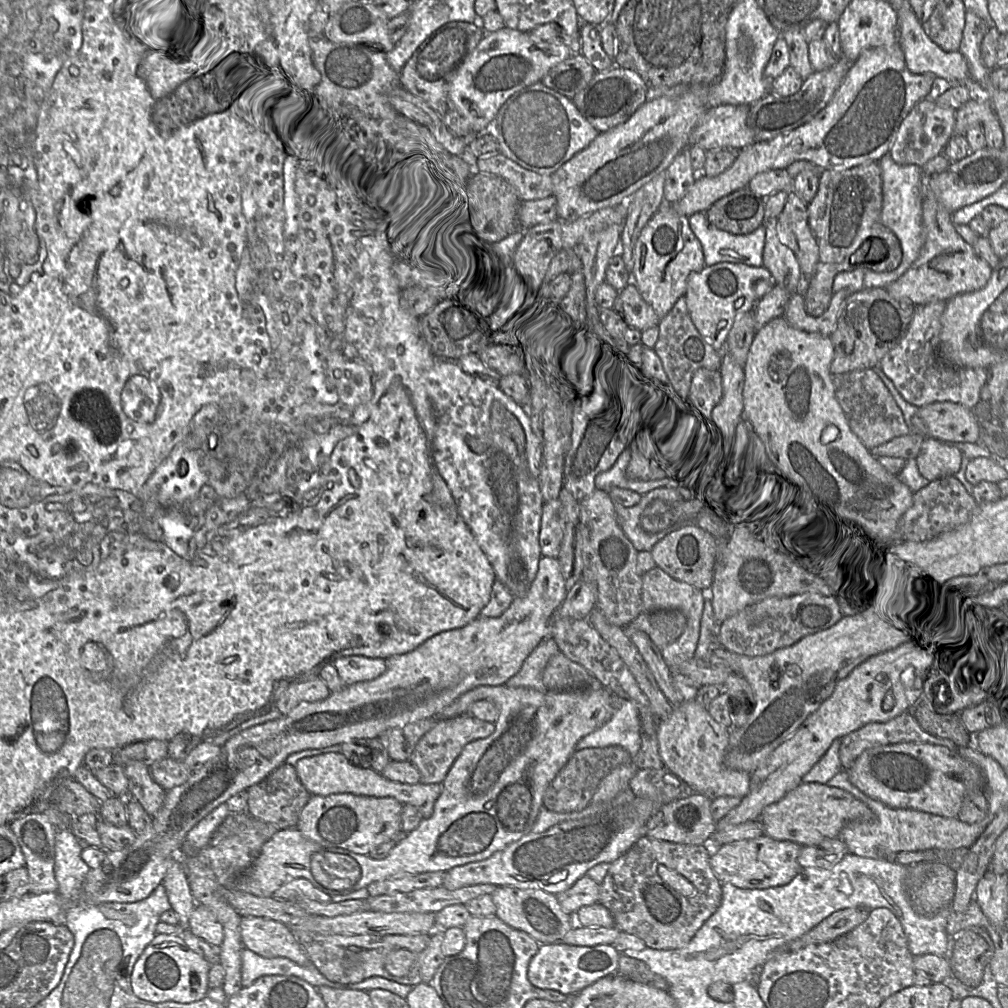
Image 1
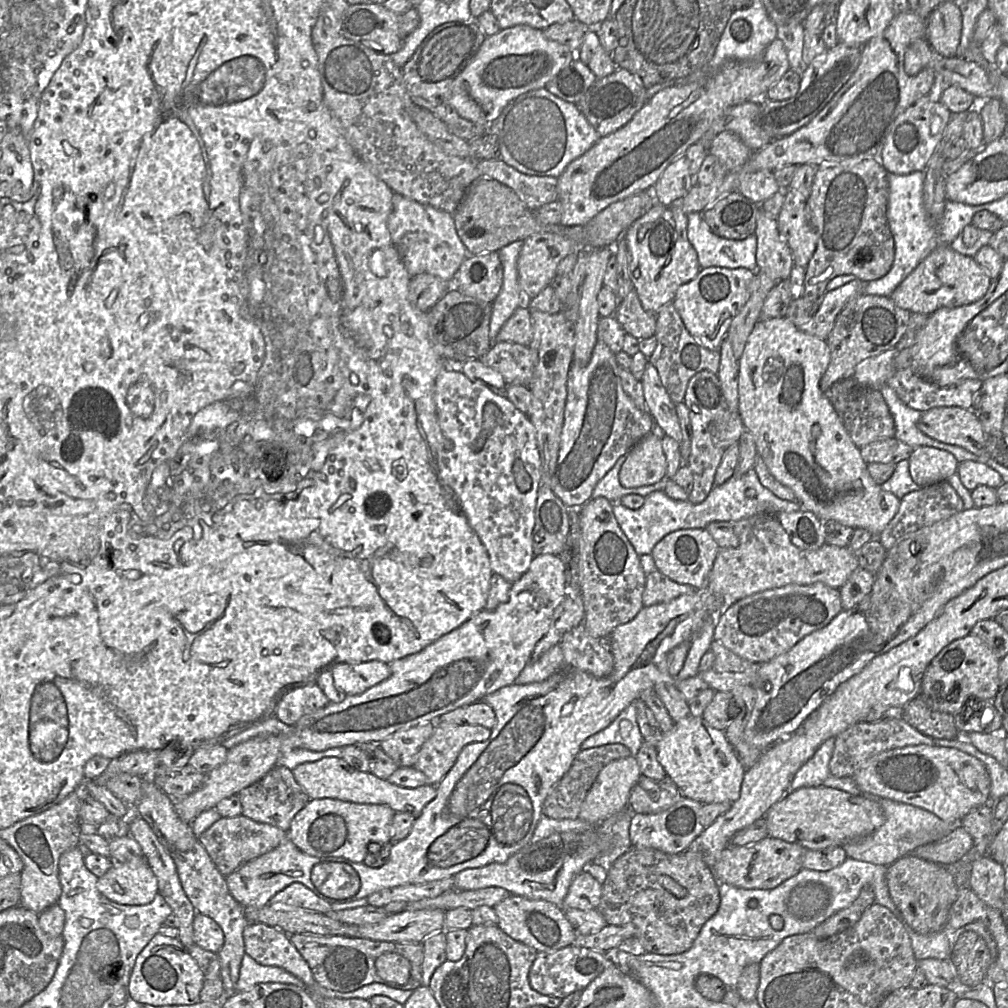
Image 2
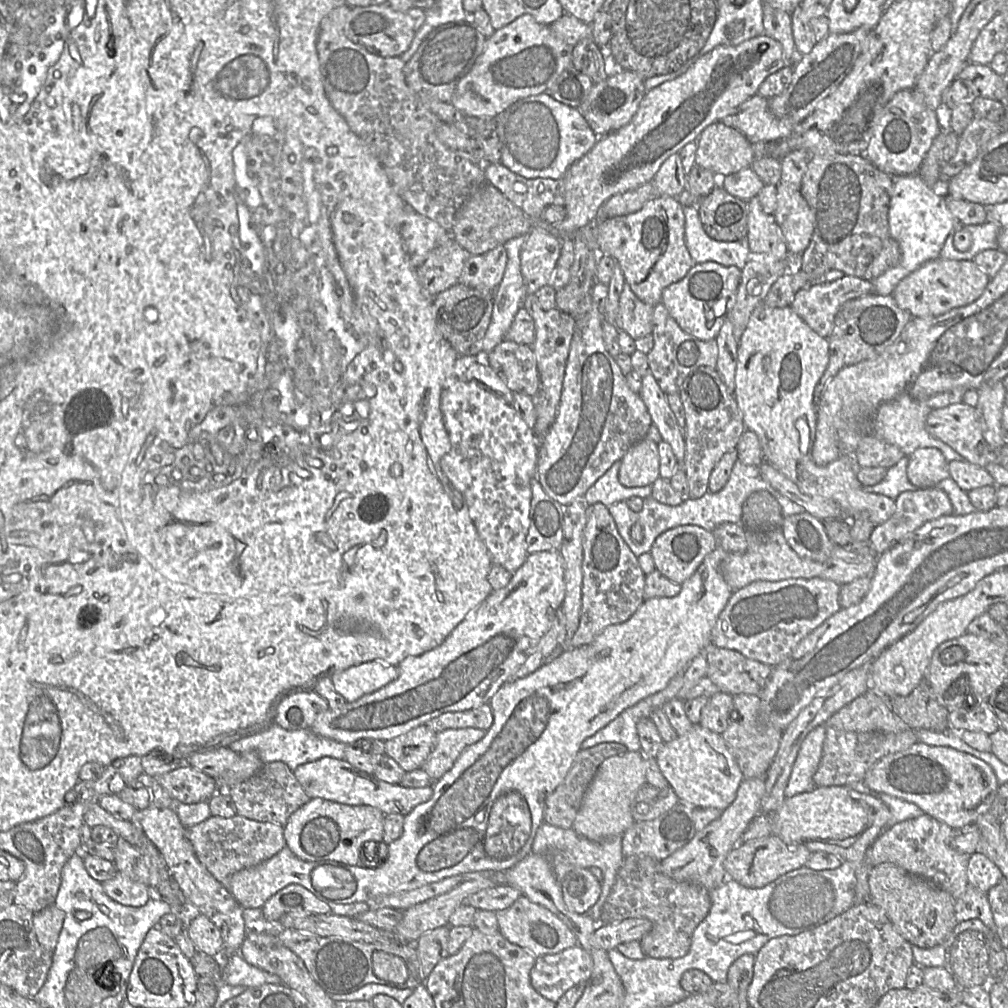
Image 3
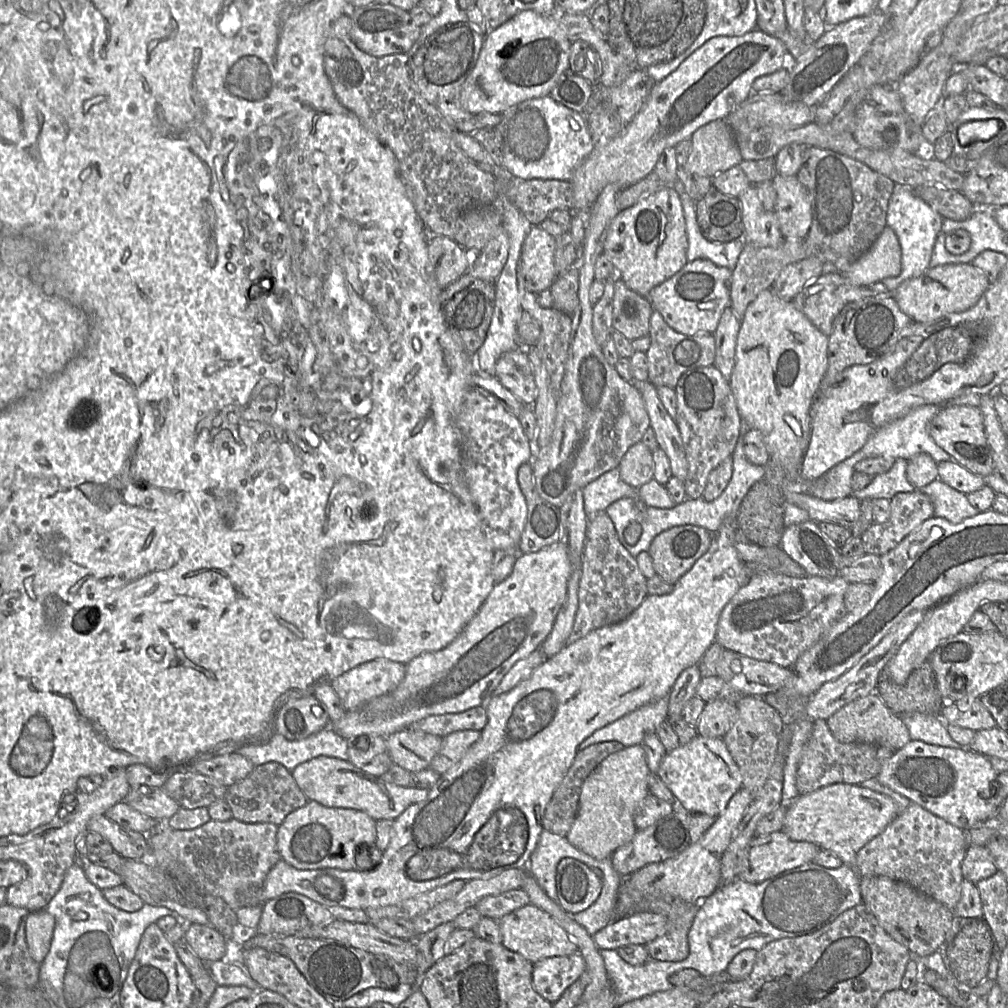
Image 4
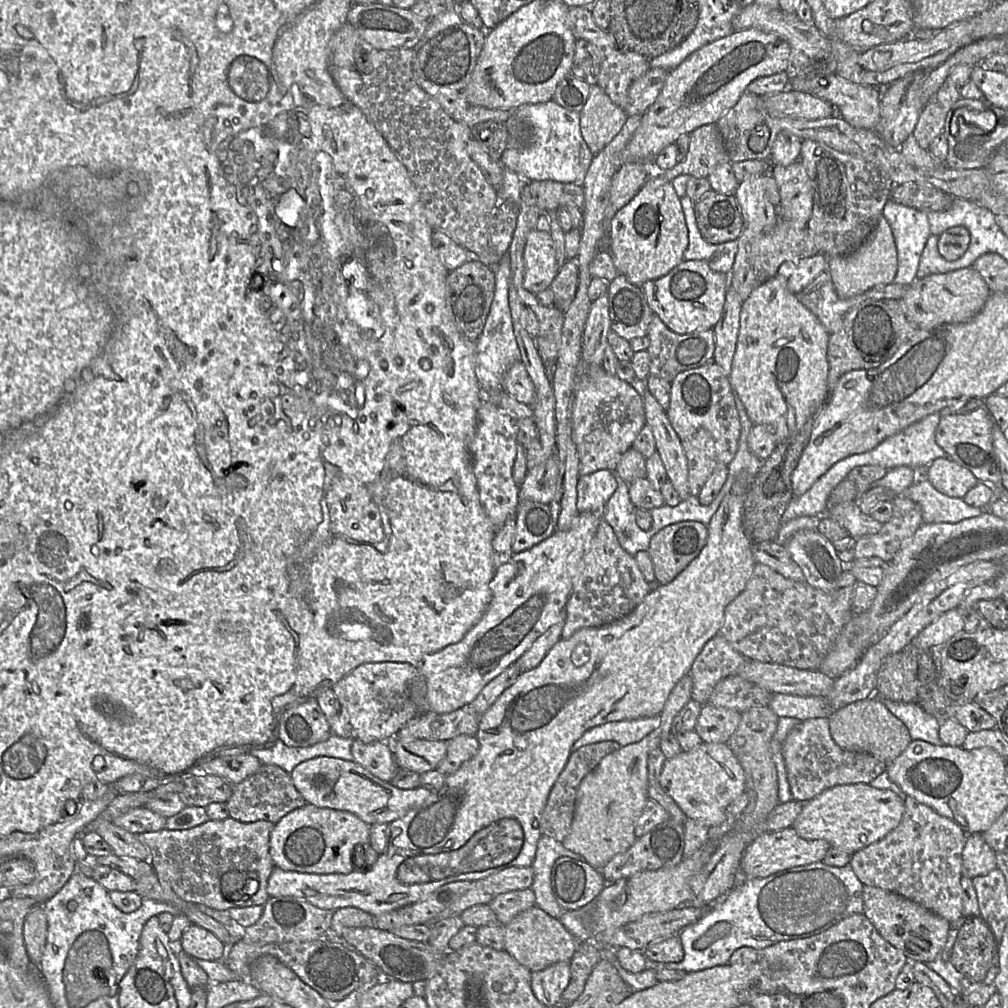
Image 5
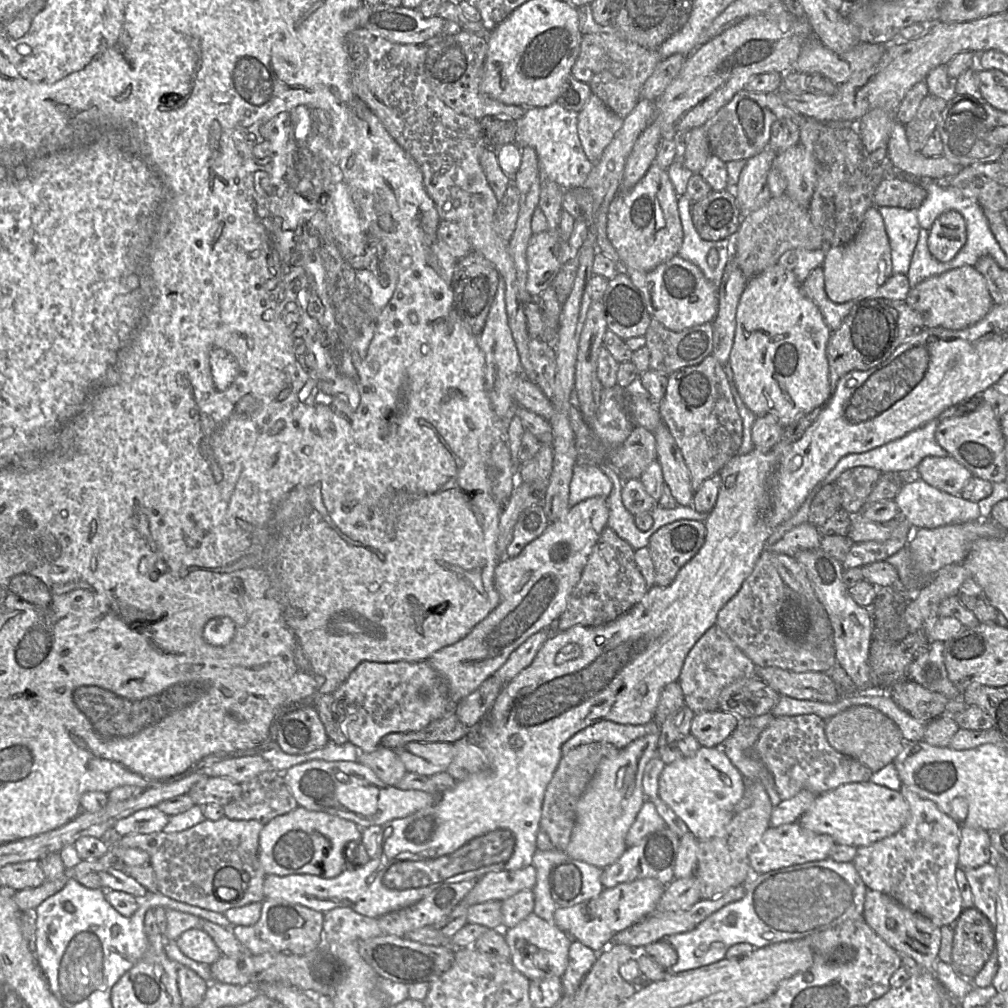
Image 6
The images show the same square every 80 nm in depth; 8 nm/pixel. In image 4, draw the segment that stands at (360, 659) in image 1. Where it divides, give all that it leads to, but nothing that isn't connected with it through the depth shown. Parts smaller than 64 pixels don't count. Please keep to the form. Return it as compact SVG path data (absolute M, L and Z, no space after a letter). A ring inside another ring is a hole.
M376 659L360 664L329 682L345 710L351 711L394 690L405 673L404 663Z

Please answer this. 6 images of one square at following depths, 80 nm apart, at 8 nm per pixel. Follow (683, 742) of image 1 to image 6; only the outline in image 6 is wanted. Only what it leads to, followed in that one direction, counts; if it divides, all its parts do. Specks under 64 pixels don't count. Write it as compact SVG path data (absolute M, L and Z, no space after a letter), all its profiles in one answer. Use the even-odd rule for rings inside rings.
M702 746L695 755L665 765L659 778L659 797L686 823L689 831L699 841L709 840L723 832L734 817L734 807L744 793L744 777L720 746Z

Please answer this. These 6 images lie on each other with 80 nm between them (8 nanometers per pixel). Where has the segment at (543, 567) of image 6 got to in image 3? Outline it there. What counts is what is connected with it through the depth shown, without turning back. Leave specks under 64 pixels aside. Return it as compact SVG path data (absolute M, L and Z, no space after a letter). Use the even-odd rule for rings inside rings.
M559 551L528 554L523 565L512 574L508 585L492 591L475 609L454 628L437 647L399 663L398 677L354 702L345 702L338 709L328 709L312 726L318 735L352 745L362 739L388 741L424 725L427 721L447 712L462 712L488 704L498 689L511 680L516 670L535 650L551 627L565 599L563 559Z

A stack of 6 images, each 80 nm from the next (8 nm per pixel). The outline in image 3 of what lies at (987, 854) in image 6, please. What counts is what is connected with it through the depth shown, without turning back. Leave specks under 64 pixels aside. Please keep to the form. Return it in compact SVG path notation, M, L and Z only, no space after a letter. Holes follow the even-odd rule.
M978 851L970 855L966 873L968 886L985 894L1004 877L997 865Z

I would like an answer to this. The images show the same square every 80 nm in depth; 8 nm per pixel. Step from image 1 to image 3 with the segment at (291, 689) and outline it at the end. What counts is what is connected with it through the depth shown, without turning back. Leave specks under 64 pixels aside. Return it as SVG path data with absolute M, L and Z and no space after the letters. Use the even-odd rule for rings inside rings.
M314 689L296 690L284 696L277 704L274 723L290 731L311 729L328 709L328 702Z

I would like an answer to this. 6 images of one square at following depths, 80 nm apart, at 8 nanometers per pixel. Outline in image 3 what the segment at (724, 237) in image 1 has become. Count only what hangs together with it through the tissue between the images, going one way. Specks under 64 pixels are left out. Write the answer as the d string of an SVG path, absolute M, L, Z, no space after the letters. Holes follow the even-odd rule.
M684 205L685 243L695 262L716 262L722 266L742 269L750 255L746 238L734 242L711 239L704 231L696 205Z

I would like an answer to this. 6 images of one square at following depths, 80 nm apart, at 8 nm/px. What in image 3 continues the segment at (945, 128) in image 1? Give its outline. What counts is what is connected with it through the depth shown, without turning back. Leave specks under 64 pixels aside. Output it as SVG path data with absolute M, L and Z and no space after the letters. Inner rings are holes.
M901 90L887 103L865 151L865 158L890 176L918 173L941 126L936 110L927 107L912 90Z

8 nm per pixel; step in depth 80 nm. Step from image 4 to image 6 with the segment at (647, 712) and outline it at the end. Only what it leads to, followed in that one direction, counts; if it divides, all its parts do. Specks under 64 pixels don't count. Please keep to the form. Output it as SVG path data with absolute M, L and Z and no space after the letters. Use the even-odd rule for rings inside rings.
M600 721L579 731L561 747L566 755L577 746L592 742L607 742L622 750L633 741L646 735L659 732L660 725L650 721L644 725L620 724L612 721Z

